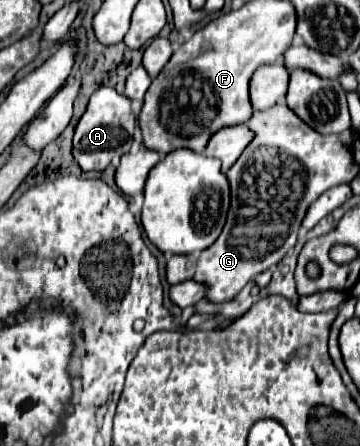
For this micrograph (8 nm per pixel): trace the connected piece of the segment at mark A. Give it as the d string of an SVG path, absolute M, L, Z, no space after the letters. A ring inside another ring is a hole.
M113 87L97 89L91 99L85 115L81 117L75 137L73 137L73 157L81 165L83 171L103 171L115 155L123 155L129 151L135 131L135 113L131 109L131 99L117 93Z

